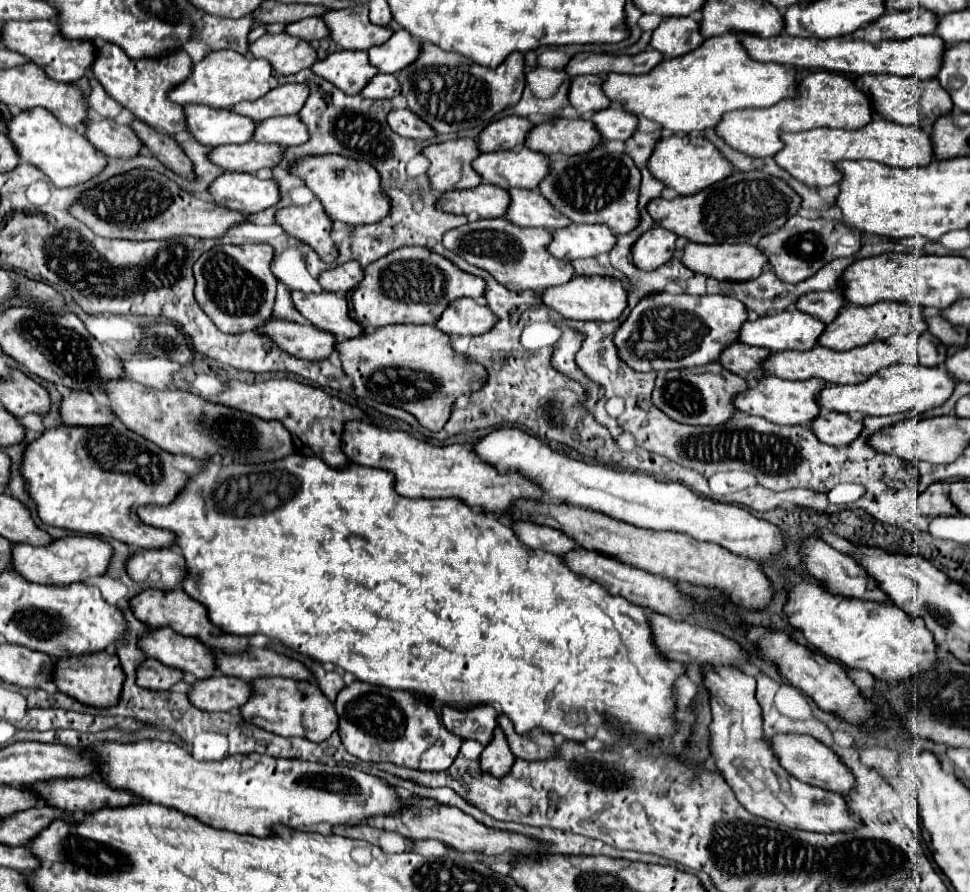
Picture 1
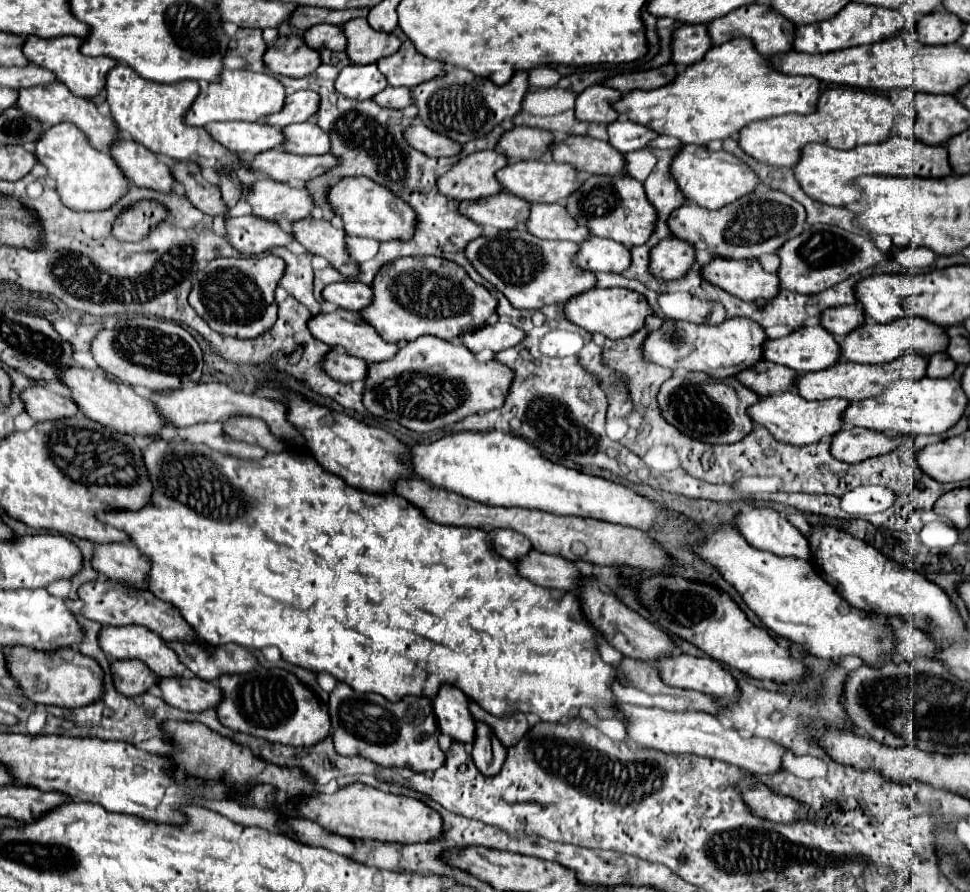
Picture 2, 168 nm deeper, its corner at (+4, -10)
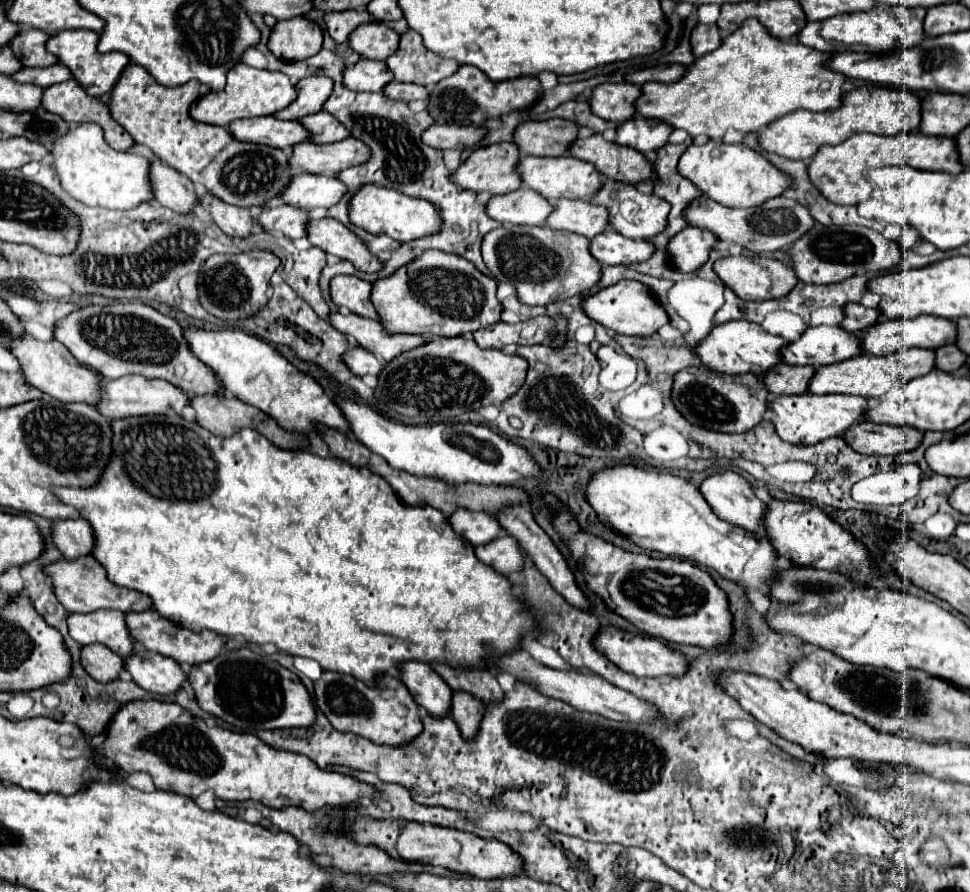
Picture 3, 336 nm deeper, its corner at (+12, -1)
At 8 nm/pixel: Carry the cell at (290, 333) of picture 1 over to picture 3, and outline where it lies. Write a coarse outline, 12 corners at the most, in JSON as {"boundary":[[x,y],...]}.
{"boundary":[[363,348],[345,352],[343,360],[357,376],[379,374],[385,366]]}

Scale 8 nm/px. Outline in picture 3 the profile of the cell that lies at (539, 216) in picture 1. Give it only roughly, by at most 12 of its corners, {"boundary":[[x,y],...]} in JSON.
{"boundary":[[555,202],[547,226],[587,238],[609,230],[607,210]]}

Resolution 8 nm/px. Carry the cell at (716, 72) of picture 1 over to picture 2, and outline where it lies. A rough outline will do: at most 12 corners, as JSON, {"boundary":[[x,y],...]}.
{"boundary":[[749,39],[611,103],[685,145],[813,113],[815,77],[775,71]]}

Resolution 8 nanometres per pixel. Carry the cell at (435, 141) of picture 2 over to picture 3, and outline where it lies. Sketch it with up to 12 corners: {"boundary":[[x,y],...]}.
{"boundary":[[435,124],[423,142],[439,150],[473,148],[483,126]]}

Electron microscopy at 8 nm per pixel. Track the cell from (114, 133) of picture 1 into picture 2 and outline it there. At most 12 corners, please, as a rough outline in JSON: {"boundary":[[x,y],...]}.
{"boundary":[[133,139],[109,147],[123,175],[139,187],[173,191],[167,159]]}

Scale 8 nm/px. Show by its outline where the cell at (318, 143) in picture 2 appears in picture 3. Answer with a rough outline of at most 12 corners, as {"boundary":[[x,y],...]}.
{"boundary":[[325,110],[301,118],[315,144],[339,142],[351,136]]}

